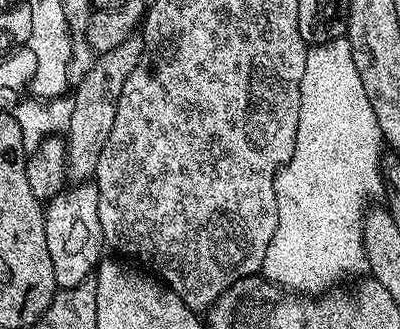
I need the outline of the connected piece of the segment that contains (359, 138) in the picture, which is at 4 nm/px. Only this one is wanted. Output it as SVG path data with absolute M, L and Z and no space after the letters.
M342 37L327 41L326 44L310 46L305 52L305 64L303 65L303 81L301 82L301 100L299 101L299 129L295 137L295 153L291 153L291 161L286 163L277 172L275 181L275 205L279 209L279 221L275 229L275 237L271 237L271 245L267 245L267 253L263 257L263 265L260 274L271 283L285 288L286 291L300 293L305 297L321 297L334 290L344 281L348 275L361 277L366 274L369 262L365 256L363 243L363 221L365 213L370 206L369 198L372 195L382 194L383 180L381 169L383 166L383 140L381 130L375 121L375 113L371 109L371 101L367 101L367 92L363 90L363 81L359 81L359 69L355 69L355 57L351 57L351 45L348 38Z

